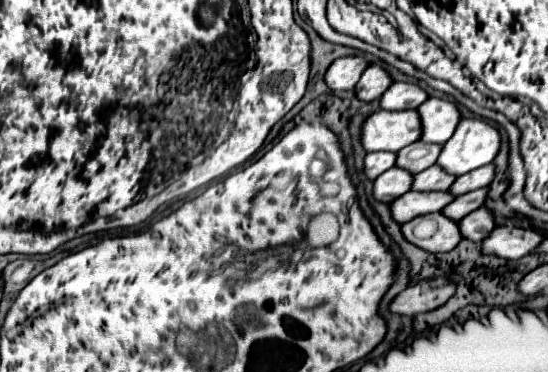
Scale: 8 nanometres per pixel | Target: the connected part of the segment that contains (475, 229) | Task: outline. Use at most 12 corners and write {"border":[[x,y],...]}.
{"border":[[486,208],[458,220],[462,238],[480,242],[494,228]]}

